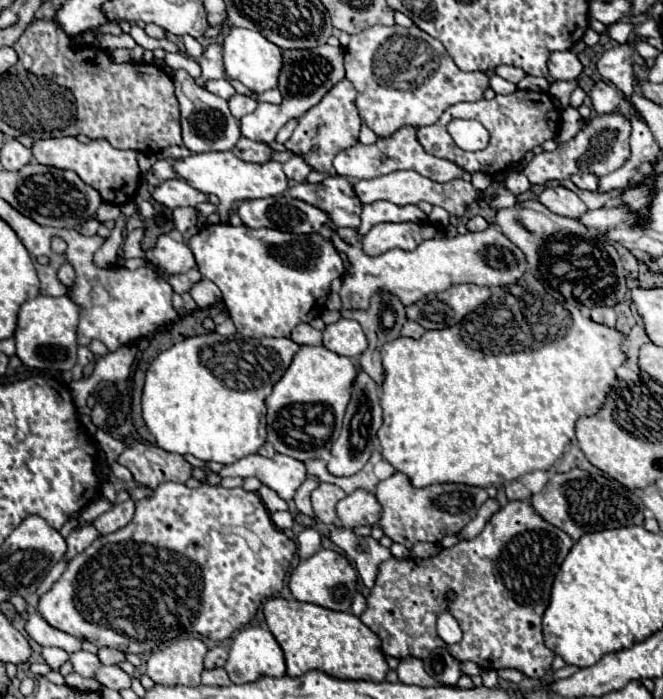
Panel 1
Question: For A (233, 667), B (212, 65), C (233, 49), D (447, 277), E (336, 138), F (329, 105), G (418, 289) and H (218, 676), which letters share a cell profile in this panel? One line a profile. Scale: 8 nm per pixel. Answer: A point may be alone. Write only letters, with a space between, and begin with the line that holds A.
A
B
C
D G
E F
H

